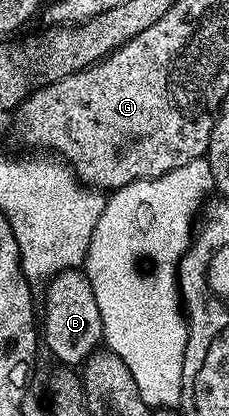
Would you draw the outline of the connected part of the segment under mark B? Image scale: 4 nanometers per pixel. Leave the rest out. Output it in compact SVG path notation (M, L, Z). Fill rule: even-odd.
M67 269L48 282L42 309L42 345L57 357L64 367L80 367L89 355L97 352L104 339L102 315L98 315L98 302L94 299L94 287L80 269Z

